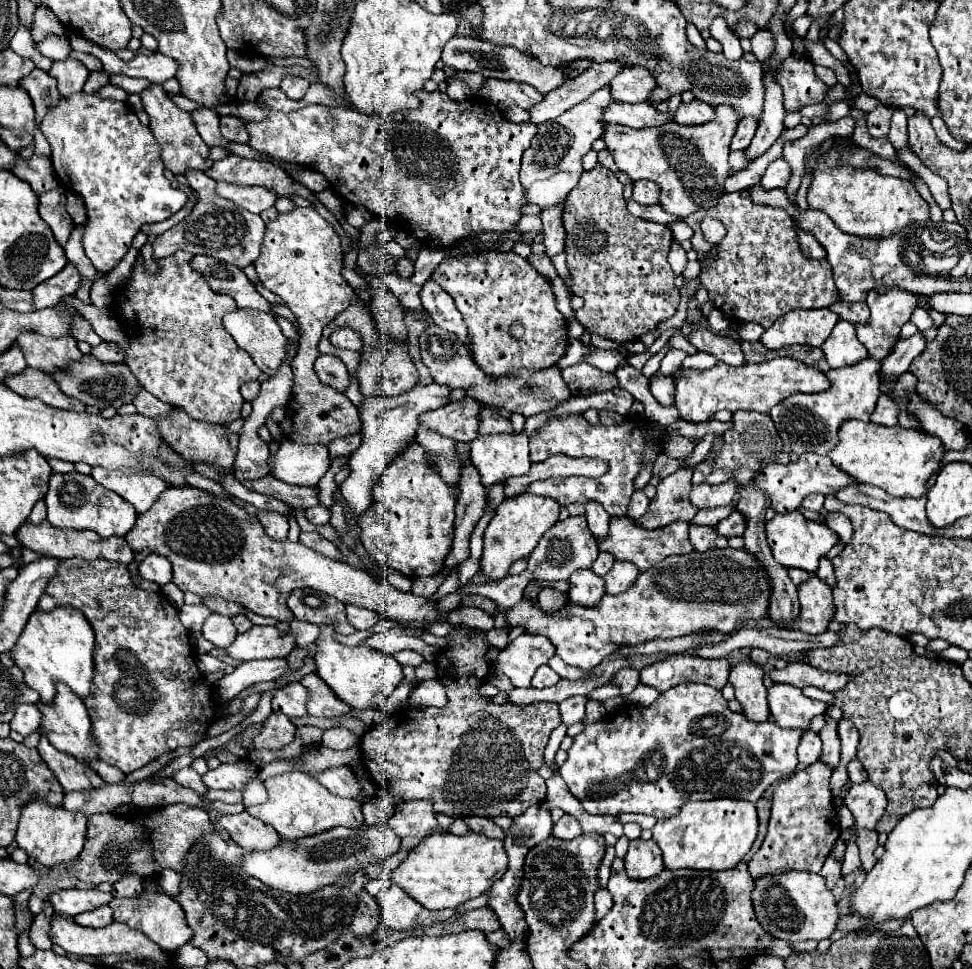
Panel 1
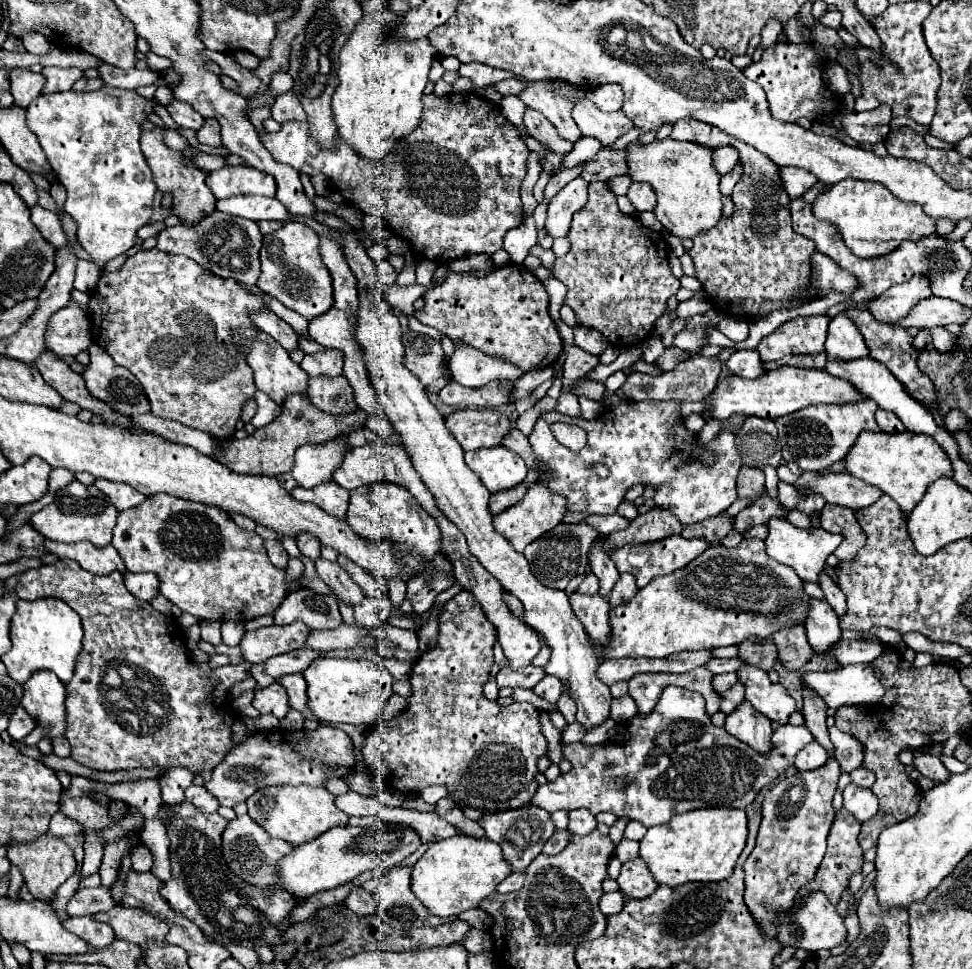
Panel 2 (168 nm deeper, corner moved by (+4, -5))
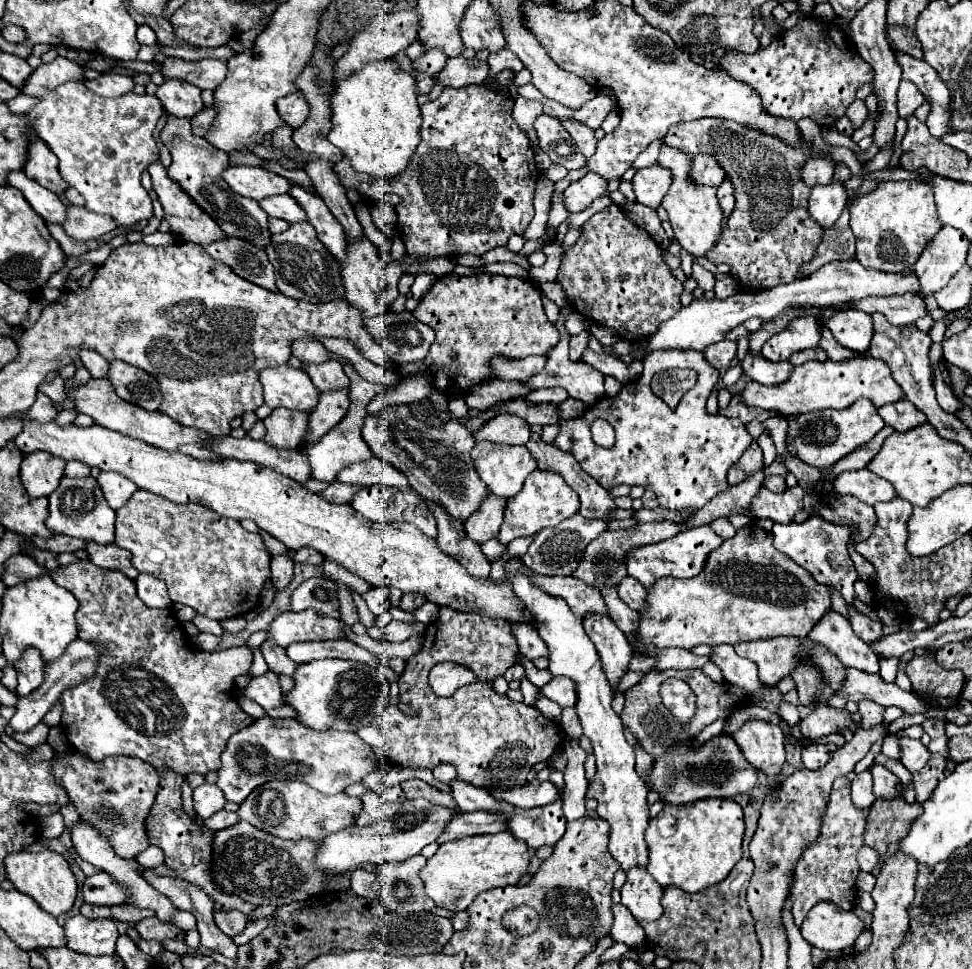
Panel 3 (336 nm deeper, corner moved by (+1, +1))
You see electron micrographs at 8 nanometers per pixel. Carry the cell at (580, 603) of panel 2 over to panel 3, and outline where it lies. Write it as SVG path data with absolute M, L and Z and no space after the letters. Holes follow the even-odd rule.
M600 614L586 616L584 630L600 654L602 668L612 690L618 692L620 678L628 672L628 664L634 654L632 646L628 644L620 628L614 624L614 620L608 616L600 616Z

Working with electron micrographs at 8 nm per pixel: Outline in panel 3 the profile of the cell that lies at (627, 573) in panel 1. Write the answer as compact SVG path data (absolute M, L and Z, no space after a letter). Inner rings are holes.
M624 578L622 584L618 586L620 600L624 600L624 604L628 604L628 608L636 610L638 614L644 612L644 608L646 608L646 594L648 594L648 590L634 578Z

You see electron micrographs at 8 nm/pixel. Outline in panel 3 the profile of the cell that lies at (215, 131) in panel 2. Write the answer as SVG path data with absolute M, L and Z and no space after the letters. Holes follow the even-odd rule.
M202 108L202 110L200 110L196 116L192 116L192 120L190 120L190 124L192 124L192 134L194 134L194 136L204 136L204 134L208 132L212 120L214 120L214 110L212 110L212 108Z

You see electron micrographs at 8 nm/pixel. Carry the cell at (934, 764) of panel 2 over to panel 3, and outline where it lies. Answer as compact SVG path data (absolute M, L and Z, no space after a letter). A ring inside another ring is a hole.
M902 736L898 740L900 744L900 752L902 752L902 758L900 762L904 764L906 770L910 770L912 774L922 770L930 758L930 752L926 750L926 746L920 742L920 740L914 740L914 738L908 738L908 736Z

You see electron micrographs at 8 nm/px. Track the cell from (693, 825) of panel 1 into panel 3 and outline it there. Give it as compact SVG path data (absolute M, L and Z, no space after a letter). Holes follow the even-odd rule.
M698 800L696 804L684 804L680 808L676 806L664 806L662 812L650 820L650 826L646 830L646 842L650 848L650 864L648 872L652 878L662 886L678 886L684 892L700 892L714 884L720 884L734 864L742 858L742 836L744 836L744 814L740 804L734 800Z

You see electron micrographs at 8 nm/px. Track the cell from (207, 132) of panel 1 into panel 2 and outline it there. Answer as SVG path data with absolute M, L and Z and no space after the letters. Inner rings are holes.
M175 100L171 106L167 106L167 110L181 128L191 128L197 132L205 122L205 118L199 112L195 112L189 104L179 102L179 100Z

